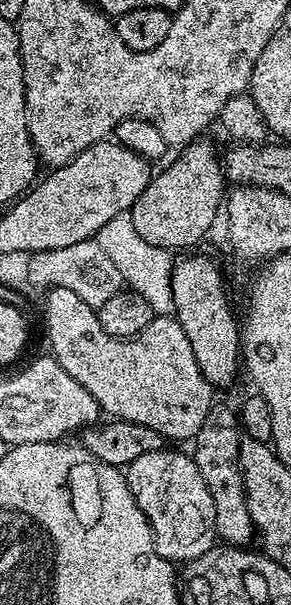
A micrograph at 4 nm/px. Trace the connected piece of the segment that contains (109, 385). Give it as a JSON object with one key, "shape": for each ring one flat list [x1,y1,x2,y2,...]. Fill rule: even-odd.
{"shape":[[52,288,45,299,45,331,49,334,49,347,52,358,56,359,91,397,100,405,106,416,135,421,135,425,147,425,147,429,155,429,155,433,164,435,166,440,192,440,203,425,203,417,207,417,215,402,215,389,203,377,199,365,195,365,195,353,191,353,191,341,187,341,187,333,179,325,176,317,161,313,153,318,151,325,144,327,133,338,117,339,104,332,96,310,83,301,83,297,71,293,71,289]]}

